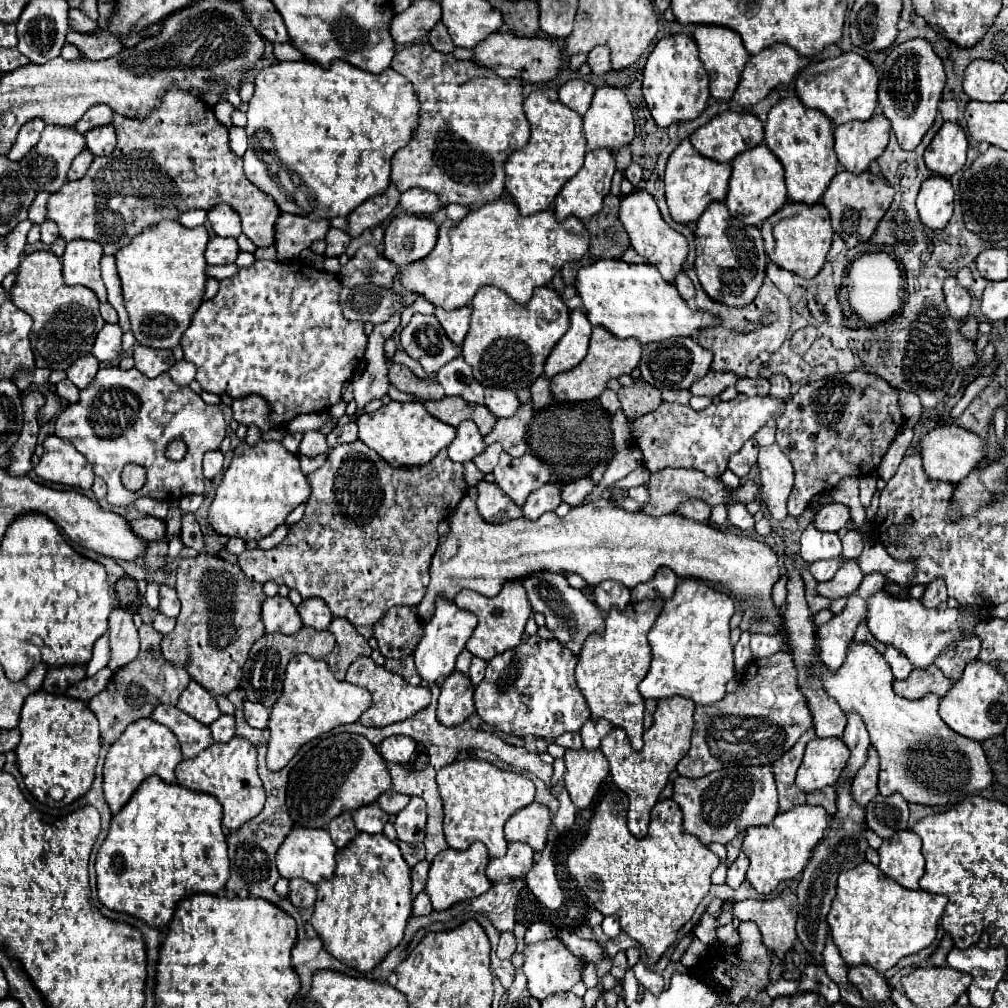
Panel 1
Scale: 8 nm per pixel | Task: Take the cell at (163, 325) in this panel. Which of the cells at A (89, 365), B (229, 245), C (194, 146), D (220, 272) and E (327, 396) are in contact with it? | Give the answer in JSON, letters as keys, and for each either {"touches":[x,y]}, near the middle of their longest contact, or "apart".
{"A":"apart","B":{"touches":[204,252]},"C":{"touches":[142,230]},"D":{"touches":[205,272]},"E":{"touches":[190,322]}}

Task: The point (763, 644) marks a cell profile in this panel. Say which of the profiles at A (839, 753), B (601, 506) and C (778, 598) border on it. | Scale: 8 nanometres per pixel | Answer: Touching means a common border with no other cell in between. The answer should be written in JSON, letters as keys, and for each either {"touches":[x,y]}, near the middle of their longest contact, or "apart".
{"A":"apart","B":{"touches":[771,634]},"C":"apart"}

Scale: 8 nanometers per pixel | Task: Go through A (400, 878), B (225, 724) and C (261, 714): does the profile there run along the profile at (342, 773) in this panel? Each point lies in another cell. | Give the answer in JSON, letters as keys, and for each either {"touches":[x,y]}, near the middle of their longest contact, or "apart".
{"A":"apart","B":"apart","C":"apart"}

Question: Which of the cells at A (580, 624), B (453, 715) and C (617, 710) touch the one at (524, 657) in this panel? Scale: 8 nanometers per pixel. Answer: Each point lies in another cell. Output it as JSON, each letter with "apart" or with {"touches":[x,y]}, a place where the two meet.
{"A":{"touches":[565,647]},"B":{"touches":[473,699]},"C":{"touches":[580,689]}}

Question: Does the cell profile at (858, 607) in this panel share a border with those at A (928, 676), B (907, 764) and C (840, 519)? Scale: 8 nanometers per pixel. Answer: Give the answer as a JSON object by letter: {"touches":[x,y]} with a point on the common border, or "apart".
{"A":"apart","B":{"touches":[841,665]},"C":"apart"}

